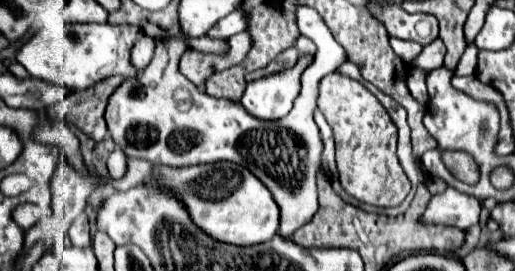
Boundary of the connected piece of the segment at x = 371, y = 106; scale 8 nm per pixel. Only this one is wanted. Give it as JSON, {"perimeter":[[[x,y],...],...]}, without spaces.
{"perimeter":[[[333,72],[319,82],[317,106],[333,130],[339,182],[343,190],[359,202],[377,208],[401,204],[411,190],[411,182],[395,154],[397,126],[393,124],[381,102],[361,82]]]}

